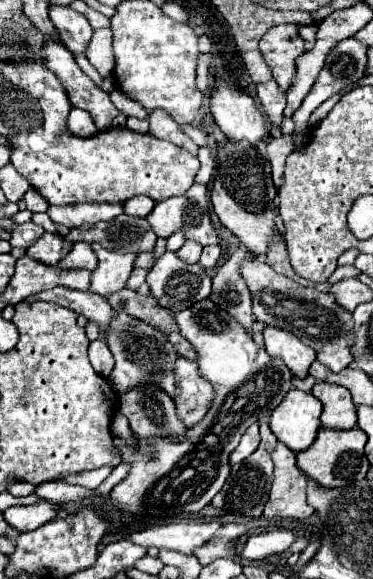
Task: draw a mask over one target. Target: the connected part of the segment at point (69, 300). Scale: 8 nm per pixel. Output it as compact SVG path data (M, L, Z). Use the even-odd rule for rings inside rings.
M53 287L47 291L41 291L37 295L31 295L25 299L29 301L51 301L57 305L63 305L79 315L83 315L89 321L95 321L101 331L109 327L109 321L113 317L111 305L105 301L105 297L91 293L91 291L77 291L77 289L67 289L67 287Z

